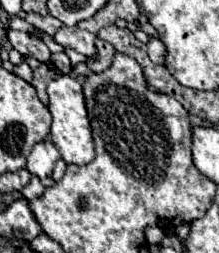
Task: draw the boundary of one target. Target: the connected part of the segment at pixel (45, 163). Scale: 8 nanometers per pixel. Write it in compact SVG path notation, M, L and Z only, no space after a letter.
M39 142L39 144L33 146L33 150L31 150L29 158L27 158L27 170L33 176L47 178L47 176L51 176L53 166L55 166L55 162L59 158L61 158L59 150L51 142Z

